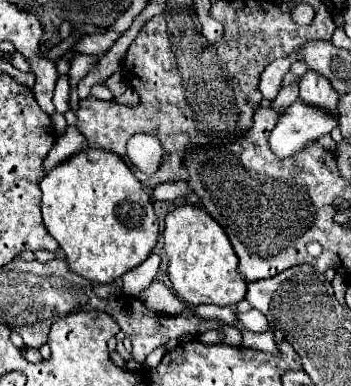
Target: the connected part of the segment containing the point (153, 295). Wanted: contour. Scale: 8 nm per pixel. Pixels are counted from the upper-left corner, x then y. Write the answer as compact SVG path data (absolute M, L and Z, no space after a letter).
M152 281L148 289L144 289L138 299L152 311L160 315L178 315L186 309L186 305L160 281Z

